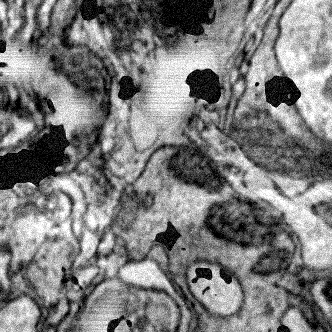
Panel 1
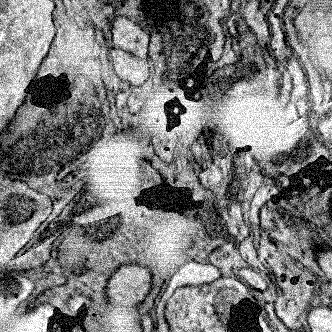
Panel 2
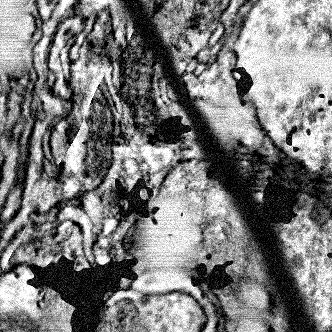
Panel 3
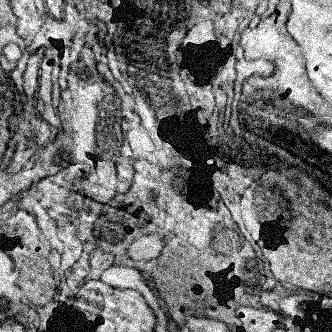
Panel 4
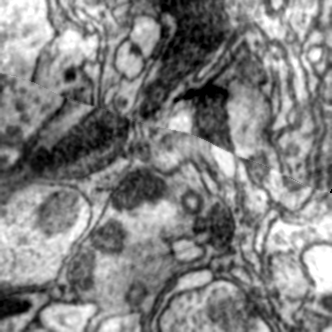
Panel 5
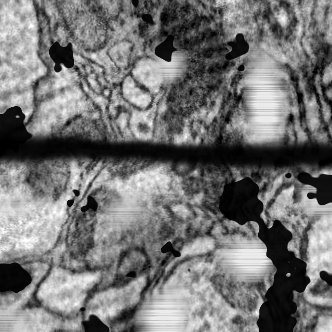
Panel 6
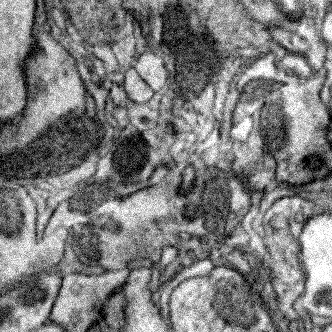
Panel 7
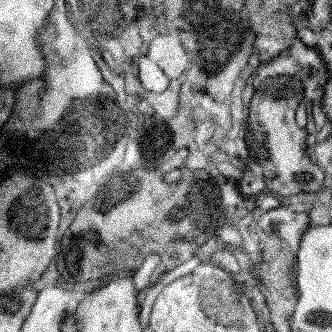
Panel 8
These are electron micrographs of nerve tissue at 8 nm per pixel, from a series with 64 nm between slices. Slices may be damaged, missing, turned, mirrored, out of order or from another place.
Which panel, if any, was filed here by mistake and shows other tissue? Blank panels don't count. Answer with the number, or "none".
none

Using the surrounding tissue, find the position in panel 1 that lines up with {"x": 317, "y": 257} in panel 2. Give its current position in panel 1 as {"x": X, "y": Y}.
{"x": 14, "y": 244}

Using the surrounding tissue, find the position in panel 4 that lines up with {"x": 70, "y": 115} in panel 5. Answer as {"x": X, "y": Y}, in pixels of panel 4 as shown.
{"x": 297, "y": 87}

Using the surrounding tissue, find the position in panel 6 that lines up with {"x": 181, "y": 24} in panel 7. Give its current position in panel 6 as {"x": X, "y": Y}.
{"x": 191, "y": 28}

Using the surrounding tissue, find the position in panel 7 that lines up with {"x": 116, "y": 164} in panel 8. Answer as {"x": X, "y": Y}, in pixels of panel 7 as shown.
{"x": 91, "y": 174}

